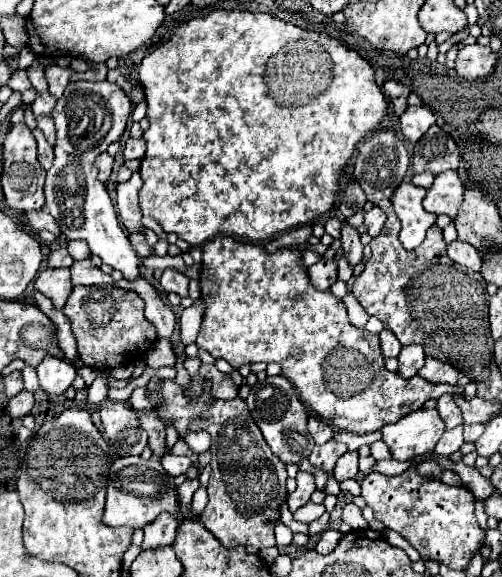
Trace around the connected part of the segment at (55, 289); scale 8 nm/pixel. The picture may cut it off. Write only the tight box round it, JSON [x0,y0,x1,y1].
[34,269,72,309]

